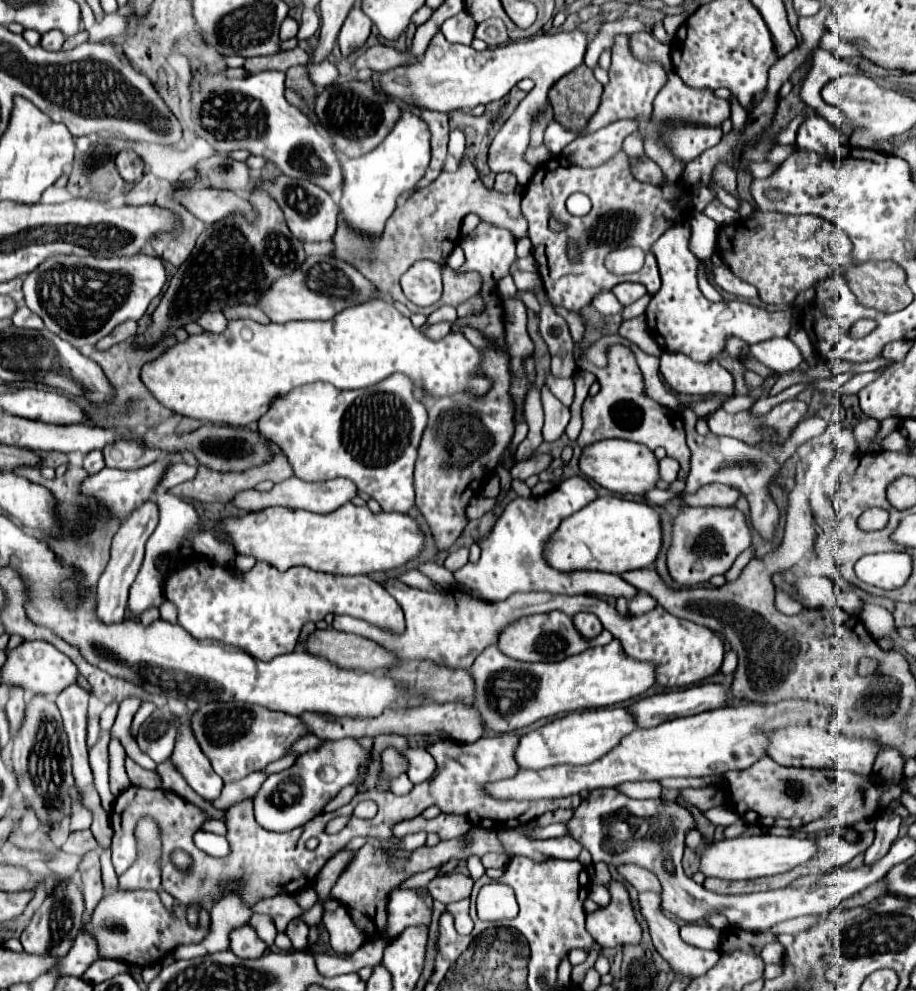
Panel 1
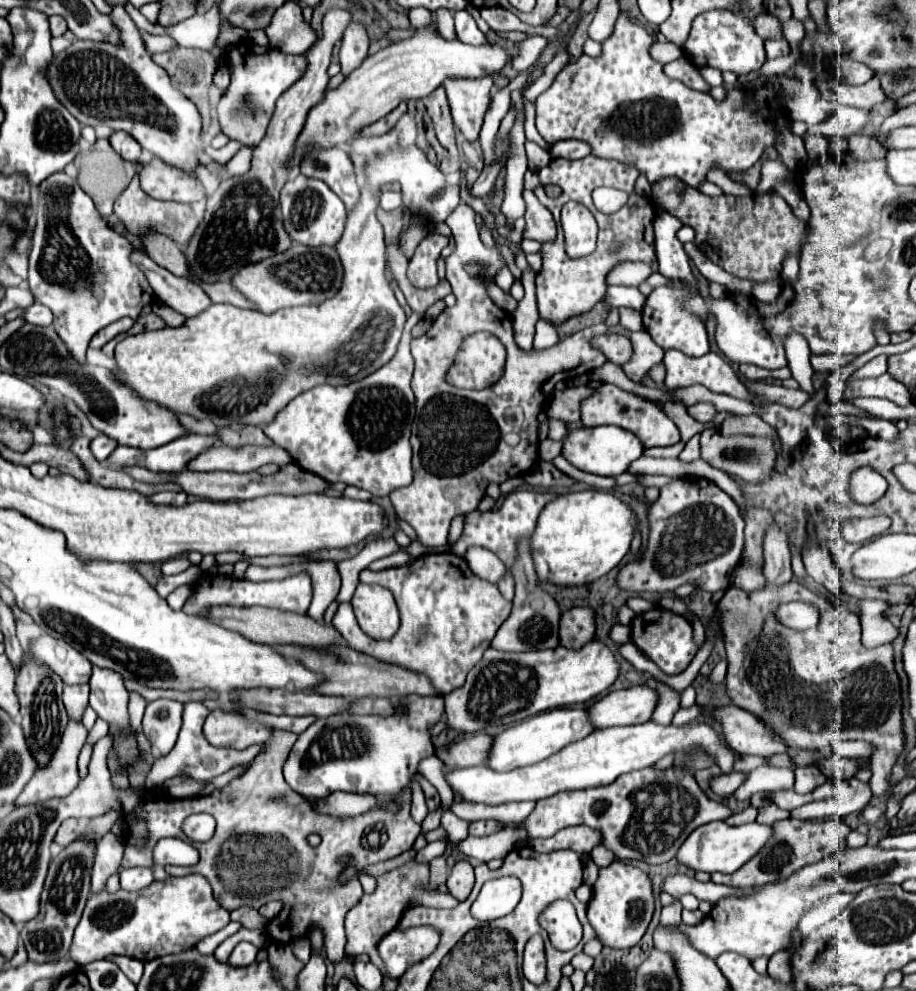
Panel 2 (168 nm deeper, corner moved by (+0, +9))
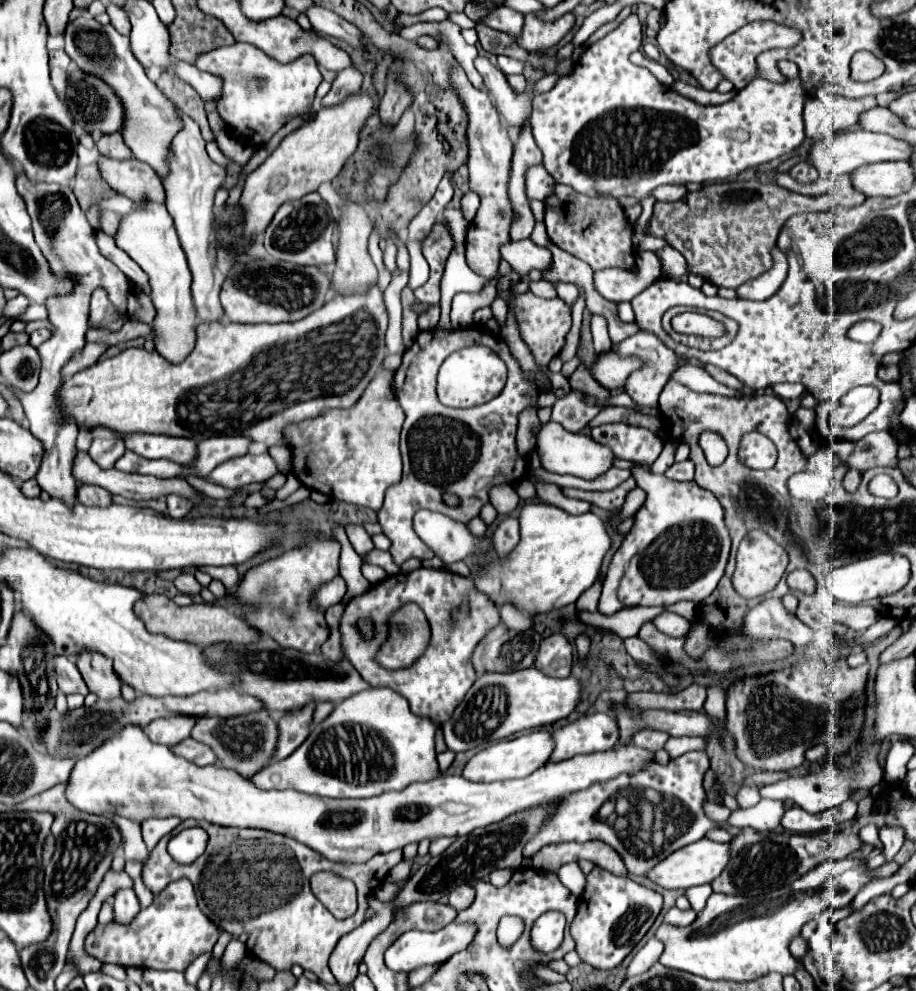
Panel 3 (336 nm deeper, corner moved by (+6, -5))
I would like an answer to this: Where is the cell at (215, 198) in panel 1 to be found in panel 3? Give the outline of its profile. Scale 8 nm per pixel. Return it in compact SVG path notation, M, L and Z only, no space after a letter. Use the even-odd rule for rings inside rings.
M100 157L98 163L104 181L118 193L130 197L134 203L164 203L164 187L148 163L138 159L114 161L108 157Z

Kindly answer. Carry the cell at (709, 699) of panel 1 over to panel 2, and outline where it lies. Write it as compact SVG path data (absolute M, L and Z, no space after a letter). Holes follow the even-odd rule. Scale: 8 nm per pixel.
M646 685L612 691L588 707L590 723L594 729L646 723L652 717L656 701L658 695Z

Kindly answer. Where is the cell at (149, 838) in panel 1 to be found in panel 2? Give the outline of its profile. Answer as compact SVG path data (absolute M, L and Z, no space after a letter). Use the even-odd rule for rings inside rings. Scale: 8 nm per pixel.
M134 867L120 871L120 885L124 891L140 891L146 889L154 881L152 869L148 867Z

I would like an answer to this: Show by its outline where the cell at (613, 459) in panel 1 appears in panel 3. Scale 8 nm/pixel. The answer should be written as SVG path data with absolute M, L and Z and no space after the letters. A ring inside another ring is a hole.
M544 423L542 429L538 431L538 455L542 455L542 467L546 471L552 471L552 473L570 473L570 475L576 475L576 477L582 477L582 479L596 479L600 475L604 475L612 463L614 463L614 455L612 455L612 449L610 447L604 447L600 443L596 443L592 437L588 435L582 435L582 433L570 433L566 429L562 429L562 425L558 423Z

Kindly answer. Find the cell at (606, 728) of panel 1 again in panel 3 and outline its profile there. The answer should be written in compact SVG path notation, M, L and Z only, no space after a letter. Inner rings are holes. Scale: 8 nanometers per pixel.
M542 729L542 731L532 731L520 737L514 737L510 741L500 741L496 745L490 745L482 751L478 751L464 767L462 775L468 781L482 781L482 783L492 783L492 781L504 781L504 779L518 779L518 777L528 777L528 773L540 769L544 763L550 761L552 755L552 733Z

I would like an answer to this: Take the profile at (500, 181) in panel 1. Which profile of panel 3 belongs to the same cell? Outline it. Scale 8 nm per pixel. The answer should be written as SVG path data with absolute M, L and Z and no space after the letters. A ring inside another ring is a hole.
M440 305L428 306L426 311L418 318L418 327L421 331L434 329L440 319Z

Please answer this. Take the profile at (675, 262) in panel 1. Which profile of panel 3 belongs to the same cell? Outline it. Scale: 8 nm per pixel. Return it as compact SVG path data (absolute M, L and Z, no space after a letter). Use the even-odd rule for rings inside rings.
M640 329L636 335L628 337L624 343L614 345L612 351L620 353L620 355L638 355L640 359L646 361L646 365L644 365L640 371L636 371L636 373L632 373L632 375L628 377L626 387L624 387L626 393L628 393L638 405L656 405L656 403L658 403L658 397L660 397L660 393L662 393L662 389L664 389L664 385L670 381L670 375L672 375L678 367L690 363L688 357L676 355L676 351L670 351L670 347L666 347L656 335L652 335L650 331L644 331L644 329Z

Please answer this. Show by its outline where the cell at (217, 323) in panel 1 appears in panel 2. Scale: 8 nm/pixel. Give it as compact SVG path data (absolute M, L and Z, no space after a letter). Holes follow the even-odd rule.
M134 247L132 251L132 261L142 269L146 275L154 295L182 313L184 317L196 317L204 309L212 305L210 297L204 293L204 289L184 277L176 277L158 263L154 263L142 249Z

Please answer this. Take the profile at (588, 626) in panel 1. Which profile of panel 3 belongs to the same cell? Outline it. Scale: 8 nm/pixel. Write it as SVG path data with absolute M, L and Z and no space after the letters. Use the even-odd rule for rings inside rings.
M550 635L540 643L536 667L550 677L568 677L572 671L572 645L564 635Z

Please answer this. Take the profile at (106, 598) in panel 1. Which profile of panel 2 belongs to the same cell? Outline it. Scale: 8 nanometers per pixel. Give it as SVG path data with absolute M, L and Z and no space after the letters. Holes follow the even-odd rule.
M162 491L152 495L152 501L158 505L184 505L188 501L188 495L184 491Z

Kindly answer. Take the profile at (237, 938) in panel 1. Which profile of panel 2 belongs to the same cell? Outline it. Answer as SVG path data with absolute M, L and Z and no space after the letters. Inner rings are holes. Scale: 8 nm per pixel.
M240 941L234 947L234 951L232 951L230 959L228 959L228 965L230 967L246 967L246 965L250 965L256 959L256 953L258 953L258 949L252 943Z

